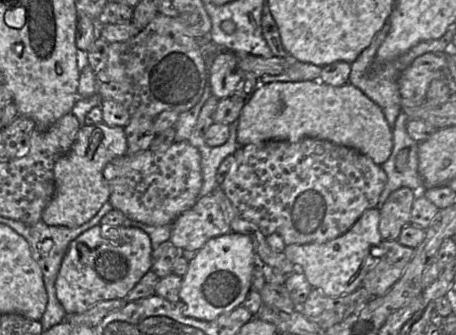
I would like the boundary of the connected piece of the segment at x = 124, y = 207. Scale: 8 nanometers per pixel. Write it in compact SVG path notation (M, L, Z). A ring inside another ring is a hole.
M174 142L162 152L145 150L110 161L103 170L110 189L108 202L125 217L151 226L171 224L199 198L203 184L201 155L188 142Z

